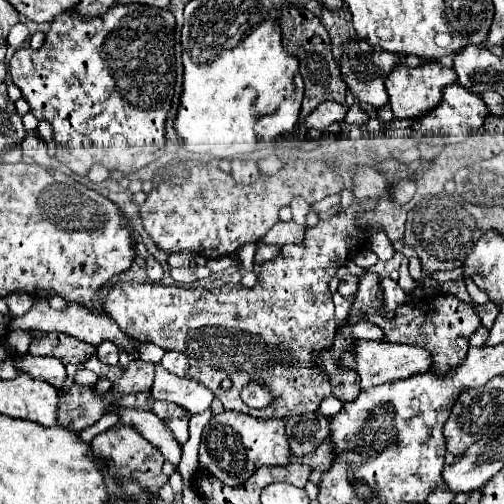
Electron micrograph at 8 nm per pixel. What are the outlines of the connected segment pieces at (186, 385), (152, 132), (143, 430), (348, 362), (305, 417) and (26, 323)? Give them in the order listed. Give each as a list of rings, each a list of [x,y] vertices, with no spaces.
[[[155,364],[155,380],[151,386],[151,396],[155,400],[173,402],[191,414],[209,410],[213,400],[213,392],[209,388],[201,386],[197,380],[173,376],[161,364]]]
[[[115,4],[103,16],[93,16],[93,18],[83,18],[79,14],[65,12],[53,20],[47,32],[47,38],[39,50],[19,48],[11,56],[9,70],[11,70],[13,84],[21,90],[21,96],[31,106],[31,114],[37,120],[45,120],[51,124],[55,156],[73,174],[87,176],[89,168],[99,164],[99,166],[105,166],[107,170],[121,170],[125,176],[129,176],[137,172],[139,168],[149,166],[151,162],[159,160],[165,154],[165,122],[167,122],[167,116],[169,116],[169,110],[175,98],[175,88],[179,88],[179,84],[183,82],[183,64],[181,64],[181,58],[177,58],[177,50],[175,50],[175,16],[167,8],[155,8],[155,6],[145,6],[145,4]]]
[[[121,408],[121,422],[125,426],[133,426],[139,434],[149,440],[167,462],[179,464],[181,460],[181,444],[173,438],[173,432],[165,426],[165,422],[149,410],[133,410]]]
[[[357,340],[357,354],[345,354],[345,366],[353,366],[353,370],[361,376],[361,386],[373,388],[385,382],[409,378],[409,374],[421,374],[431,370],[431,354],[421,346],[407,346],[407,344],[389,344],[389,342],[371,342],[371,340]]]
[[[309,412],[287,420],[287,440],[291,454],[301,458],[317,450],[329,436],[329,420],[321,412]]]
[[[35,300],[35,304],[31,306],[31,310],[23,316],[13,316],[7,324],[7,328],[13,332],[13,330],[35,330],[35,332],[63,332],[63,334],[69,334],[69,336],[75,336],[83,342],[89,342],[93,346],[99,346],[101,342],[113,342],[117,348],[123,348],[131,360],[139,360],[139,348],[137,348],[137,342],[133,338],[129,338],[127,334],[123,334],[119,330],[119,326],[107,316],[107,314],[99,314],[99,312],[93,312],[91,308],[79,304],[79,302],[67,302],[67,306],[63,310],[53,310],[45,300]]]

